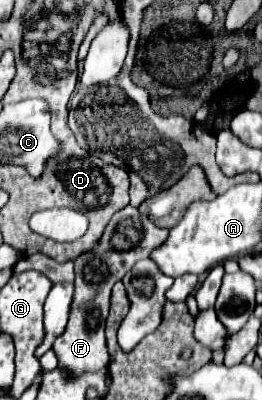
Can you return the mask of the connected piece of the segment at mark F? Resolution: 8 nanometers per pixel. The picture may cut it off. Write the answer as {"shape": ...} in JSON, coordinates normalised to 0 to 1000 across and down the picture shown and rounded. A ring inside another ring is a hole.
{"shape":[[[477,515],[424,545],[363,625],[286,650],[286,760],[271,765],[256,825],[202,860],[202,880],[218,885],[225,920],[240,930],[294,940],[317,925],[408,920],[416,885],[401,865],[401,800],[416,790],[424,720],[447,700],[469,695],[477,680],[500,675],[515,655],[561,645],[569,630],[599,625],[637,600],[637,590],[645,590],[637,570],[599,570],[523,520]]]}

